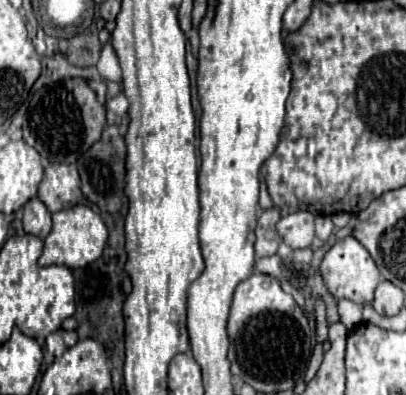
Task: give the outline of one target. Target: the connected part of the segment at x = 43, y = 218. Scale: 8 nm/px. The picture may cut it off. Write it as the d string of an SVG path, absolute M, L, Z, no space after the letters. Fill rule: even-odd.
M32 198L24 206L24 232L44 240L50 234L50 228L52 228L52 220L48 208L38 198Z

